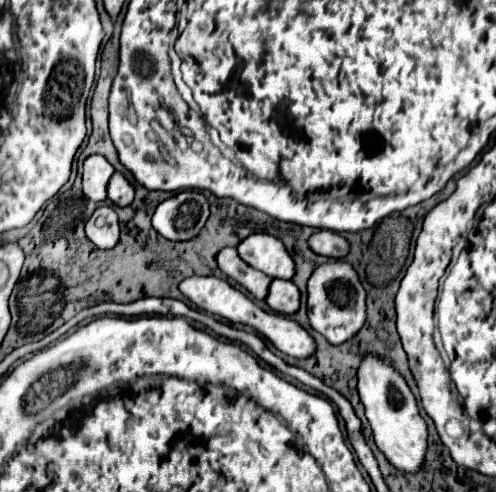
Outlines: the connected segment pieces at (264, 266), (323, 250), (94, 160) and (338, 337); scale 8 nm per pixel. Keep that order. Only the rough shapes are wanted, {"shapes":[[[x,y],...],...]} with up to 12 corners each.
{"shapes":[[[250,234],[236,246],[246,264],[290,280],[294,262],[270,234]],[[314,232],[308,246],[328,258],[344,258],[348,242],[336,232]],[[104,156],[84,160],[82,192],[92,202],[106,200],[114,168]],[[346,260],[314,268],[308,320],[342,344],[366,320],[366,292]]]}

